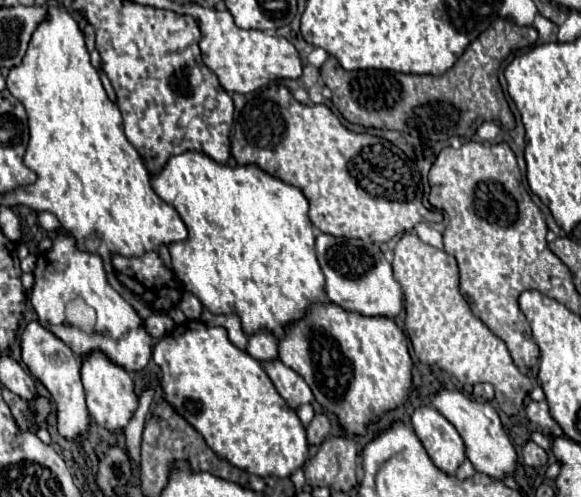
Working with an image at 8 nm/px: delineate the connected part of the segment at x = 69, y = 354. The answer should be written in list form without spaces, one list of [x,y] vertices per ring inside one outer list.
[[[29,321],[25,329],[19,333],[19,347],[21,347],[21,359],[29,367],[31,375],[39,379],[51,393],[53,401],[57,403],[57,427],[63,437],[77,437],[79,433],[85,433],[89,429],[89,411],[85,405],[85,393],[81,383],[81,361],[79,357],[65,345],[59,337],[55,337],[51,331],[47,331],[39,321]]]

